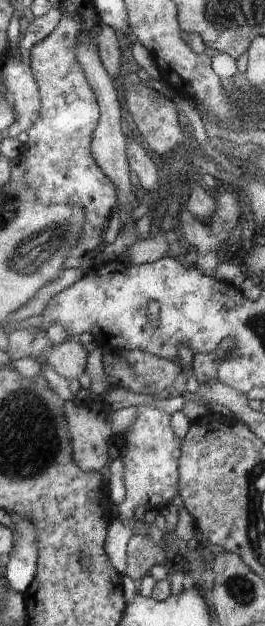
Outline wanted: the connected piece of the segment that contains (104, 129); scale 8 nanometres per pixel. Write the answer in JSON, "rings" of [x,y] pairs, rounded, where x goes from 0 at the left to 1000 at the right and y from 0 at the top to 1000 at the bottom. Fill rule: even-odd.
{"rings":[[[309,50],[291,62],[291,75],[279,85],[294,101],[306,104],[325,129],[358,149],[358,157],[366,158],[374,171],[374,195],[347,217],[343,243],[370,267],[434,297],[438,319],[457,326],[449,340],[460,363],[438,380],[438,387],[430,387],[430,390],[392,390],[392,396],[381,396],[362,406],[362,412],[374,419],[408,420],[464,412],[464,404],[475,398],[521,383],[509,371],[513,353],[498,355],[498,351],[491,351],[491,326],[498,326],[509,318],[506,299],[487,288],[487,273],[498,268],[498,259],[487,259],[479,249],[487,232],[479,230],[479,217],[460,209],[460,169],[453,169],[453,163],[445,163],[445,147],[430,142],[426,125],[404,118],[374,93],[366,70],[325,50]]]}

